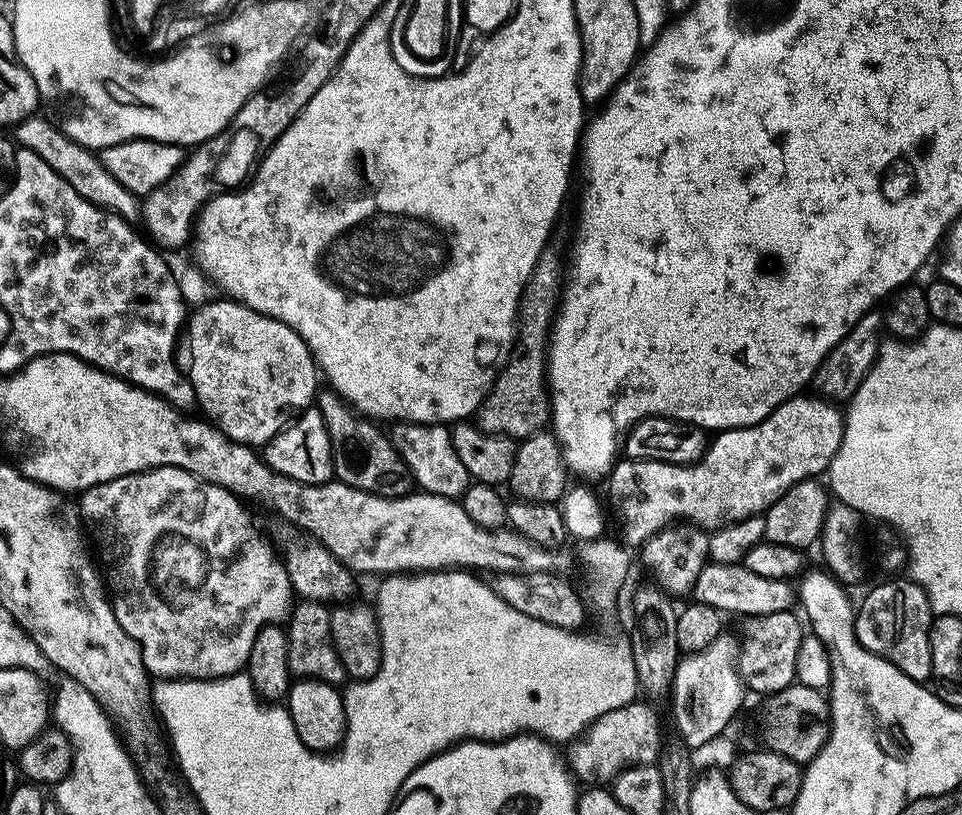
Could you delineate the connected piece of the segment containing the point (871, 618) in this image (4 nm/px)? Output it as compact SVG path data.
M888 578L885 584L876 584L864 596L864 601L859 601L855 609L856 637L866 650L886 658L886 662L894 662L902 674L921 682L933 679L932 675L932 621L934 613L922 586L918 586L911 578Z

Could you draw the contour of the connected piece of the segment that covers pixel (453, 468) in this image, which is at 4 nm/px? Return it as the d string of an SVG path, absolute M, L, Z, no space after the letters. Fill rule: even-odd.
M396 422L391 428L392 445L396 447L397 454L404 459L408 475L412 477L417 489L438 494L440 497L463 497L472 479L466 466L459 461L458 454L455 454L451 431L445 425Z

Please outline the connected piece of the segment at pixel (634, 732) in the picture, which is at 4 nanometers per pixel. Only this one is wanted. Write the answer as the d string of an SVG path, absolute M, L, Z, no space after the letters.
M637 698L631 704L604 714L569 747L573 748L566 752L566 758L573 773L581 781L584 779L585 785L604 786L615 780L619 772L643 764L655 765L659 761L665 747L664 736L660 733L660 716L642 700Z

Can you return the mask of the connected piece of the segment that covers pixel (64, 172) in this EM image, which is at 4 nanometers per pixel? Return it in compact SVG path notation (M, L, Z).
M40 114L27 116L15 125L15 143L26 150L34 150L34 154L38 154L38 158L42 158L42 162L46 162L46 166L50 166L54 174L66 178L66 182L70 182L70 186L74 186L74 190L78 190L82 198L124 220L139 221L142 216L142 204L138 197L126 190L126 186L122 186L122 182L118 182L118 178L114 178L114 174L106 170L106 166L102 166L99 155L93 149L83 148L78 142L70 139L51 119L49 120L43 120Z

